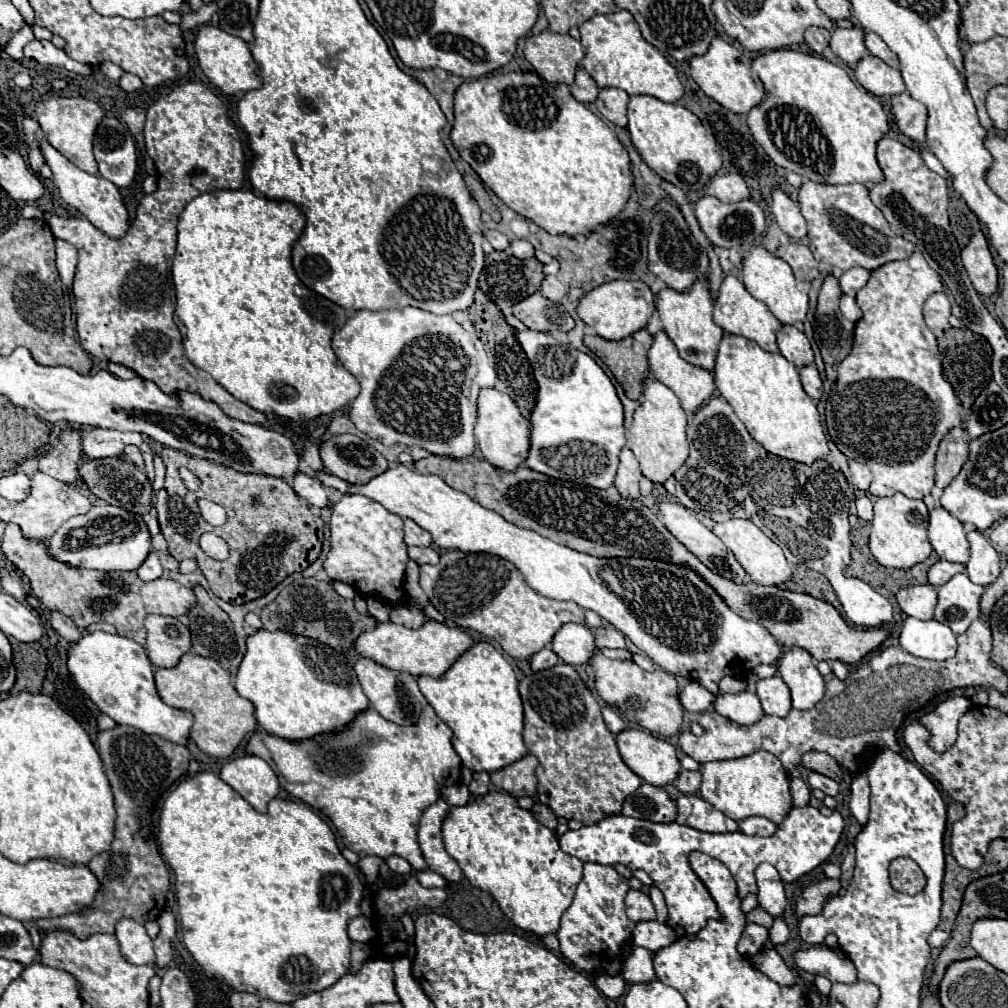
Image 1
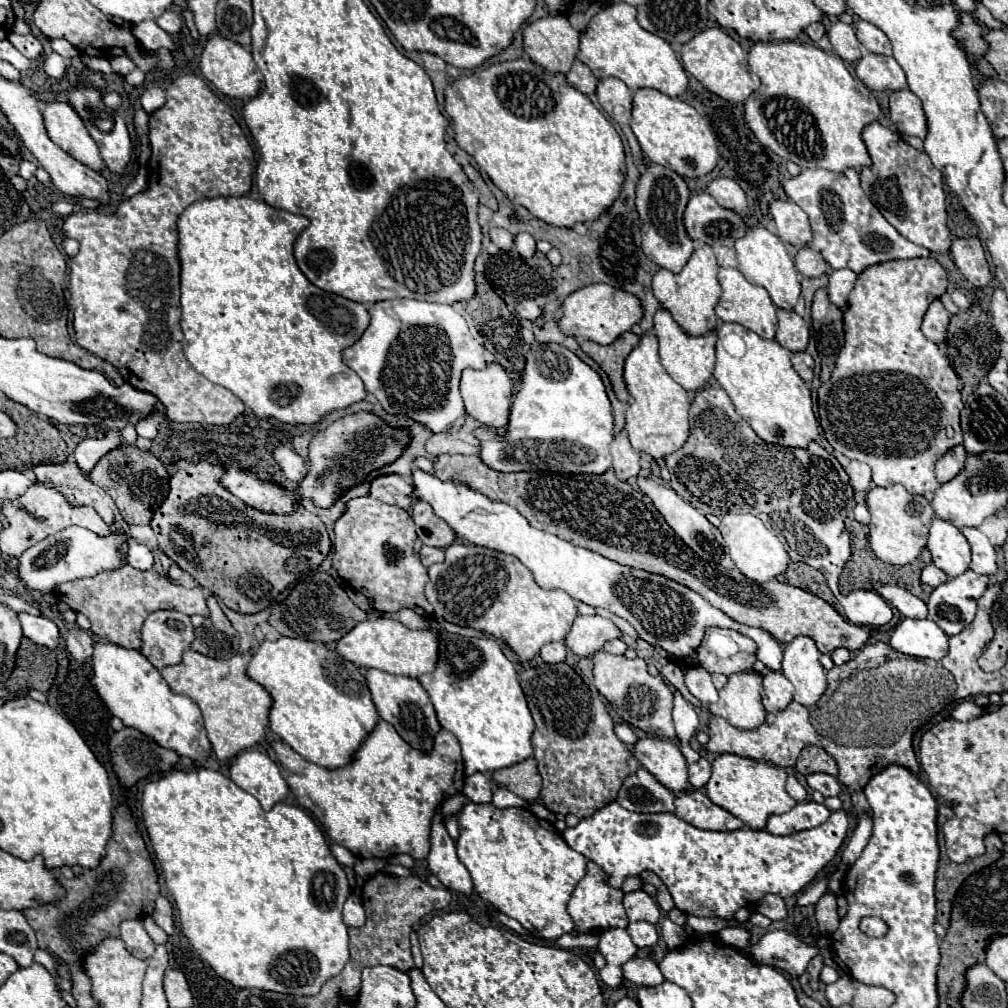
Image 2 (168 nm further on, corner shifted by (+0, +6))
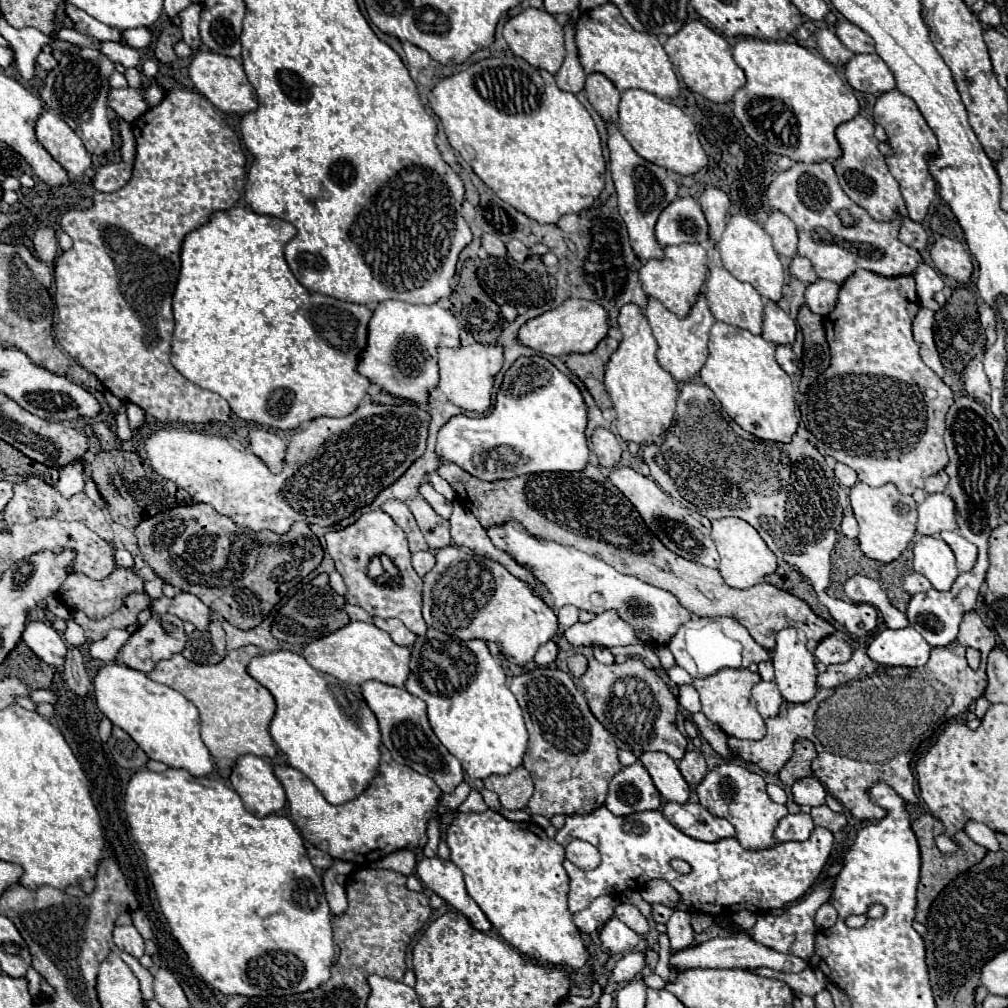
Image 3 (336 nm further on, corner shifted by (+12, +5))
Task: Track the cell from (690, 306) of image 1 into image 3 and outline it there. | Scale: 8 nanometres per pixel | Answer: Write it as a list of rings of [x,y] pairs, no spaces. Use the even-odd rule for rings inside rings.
[[[683,243],[683,245],[665,247],[663,261],[655,261],[655,259],[647,261],[639,271],[639,279],[647,297],[659,299],[677,317],[687,317],[691,305],[695,305],[697,297],[703,293],[707,273],[709,273],[707,251],[697,243]]]

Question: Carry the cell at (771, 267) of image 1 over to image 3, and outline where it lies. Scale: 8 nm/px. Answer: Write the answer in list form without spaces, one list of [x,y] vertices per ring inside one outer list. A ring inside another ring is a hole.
[[[733,215],[727,223],[727,229],[723,231],[721,241],[717,243],[717,249],[721,253],[721,261],[723,267],[737,277],[739,281],[747,281],[751,283],[757,293],[769,301],[779,301],[783,297],[781,289],[785,283],[785,271],[783,265],[779,261],[779,255],[775,253],[773,245],[771,245],[771,237],[749,217],[745,215]]]

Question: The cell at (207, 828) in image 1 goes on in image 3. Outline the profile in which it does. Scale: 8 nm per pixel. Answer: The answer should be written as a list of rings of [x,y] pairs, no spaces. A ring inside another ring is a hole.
[[[140,769],[131,777],[127,791],[125,791],[125,815],[127,823],[131,827],[131,835],[137,841],[139,849],[145,855],[145,865],[151,877],[151,883],[155,887],[161,911],[171,927],[173,937],[179,941],[183,951],[189,957],[191,967],[217,991],[223,995],[255,995],[255,997],[267,997],[267,995],[295,995],[305,993],[321,983],[325,983],[331,977],[331,965],[337,961],[339,947],[333,941],[331,933],[331,911],[325,899],[325,889],[321,875],[317,869],[309,863],[307,849],[303,843],[303,837],[299,829],[291,823],[291,819],[283,815],[267,815],[267,817],[255,817],[243,807],[241,797],[227,787],[221,781],[209,779],[209,777],[195,777],[187,773],[185,769],[167,769],[165,773],[155,773],[149,769]]]

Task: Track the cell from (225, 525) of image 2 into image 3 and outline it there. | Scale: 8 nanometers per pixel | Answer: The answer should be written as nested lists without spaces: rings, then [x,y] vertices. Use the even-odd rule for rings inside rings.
[[[199,501],[165,509],[163,513],[141,521],[135,527],[135,535],[143,559],[163,581],[199,597],[239,629],[257,627],[275,603],[279,603],[281,597],[323,559],[319,539],[303,521],[291,525],[285,535],[267,531],[251,533],[249,529],[235,525],[231,517],[223,517],[211,509],[211,505]]]

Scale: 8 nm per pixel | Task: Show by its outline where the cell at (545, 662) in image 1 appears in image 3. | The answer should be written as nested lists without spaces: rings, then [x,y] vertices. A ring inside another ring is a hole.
[[[549,641],[537,649],[535,663],[537,665],[551,665],[555,661],[555,657],[557,657],[557,645],[553,641]]]

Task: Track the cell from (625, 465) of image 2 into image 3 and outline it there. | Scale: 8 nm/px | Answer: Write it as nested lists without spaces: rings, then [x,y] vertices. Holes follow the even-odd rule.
[[[595,429],[593,437],[591,437],[591,443],[593,443],[593,453],[597,455],[601,467],[611,469],[611,467],[619,465],[619,461],[621,461],[621,445],[619,445],[617,437],[611,431]]]

